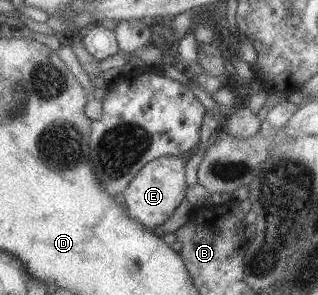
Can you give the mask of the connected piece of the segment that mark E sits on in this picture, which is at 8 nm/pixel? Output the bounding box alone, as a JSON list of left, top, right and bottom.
[122,157,185,230]

